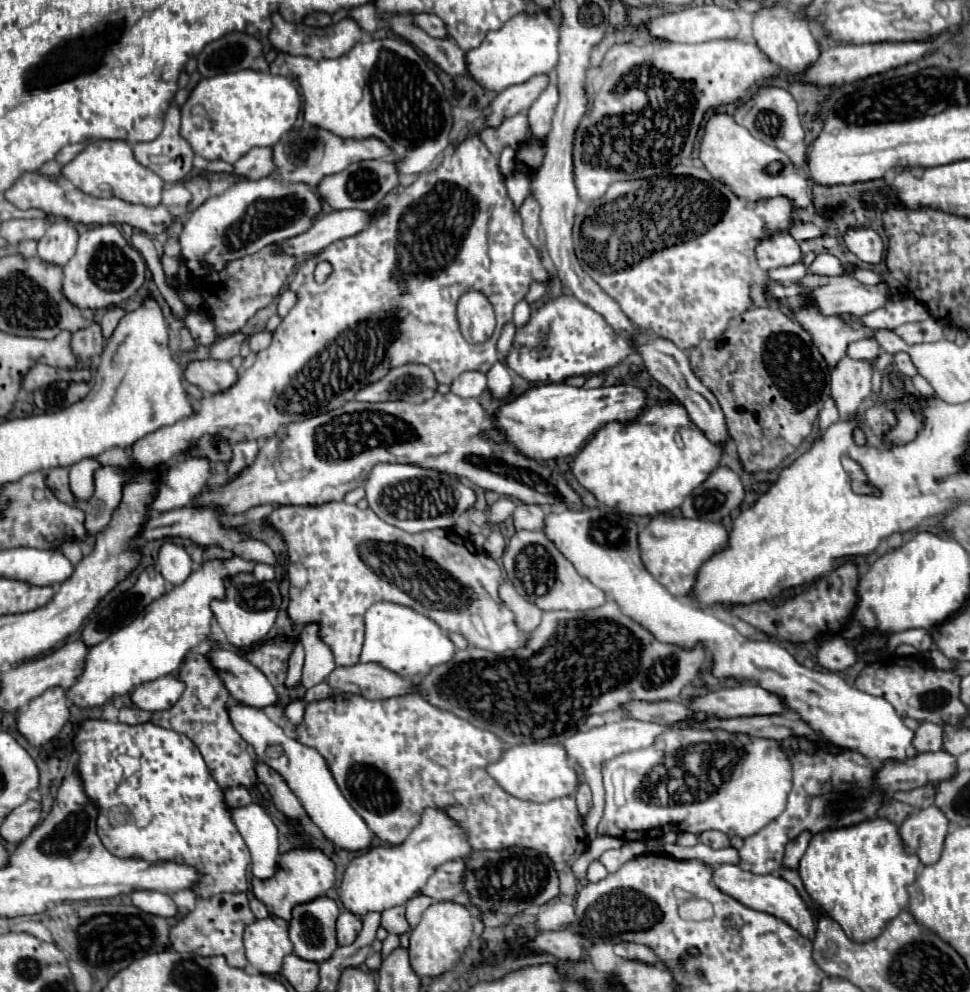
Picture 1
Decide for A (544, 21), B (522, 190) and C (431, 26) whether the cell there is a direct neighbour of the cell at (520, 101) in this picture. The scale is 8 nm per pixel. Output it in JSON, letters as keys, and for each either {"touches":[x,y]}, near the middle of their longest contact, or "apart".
{"A":{"touches":[524,82]},"B":"apart","C":"apart"}

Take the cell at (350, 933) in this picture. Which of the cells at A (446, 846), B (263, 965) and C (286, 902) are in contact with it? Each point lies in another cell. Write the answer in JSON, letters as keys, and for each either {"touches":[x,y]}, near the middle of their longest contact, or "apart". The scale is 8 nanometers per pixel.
{"A":{"touches":[353,913]},"B":"apart","C":"apart"}

